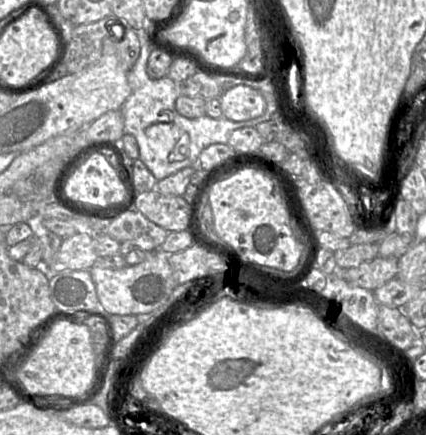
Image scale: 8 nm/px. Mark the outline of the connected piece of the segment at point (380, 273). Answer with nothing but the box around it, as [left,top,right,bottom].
[340,256,398,291]

